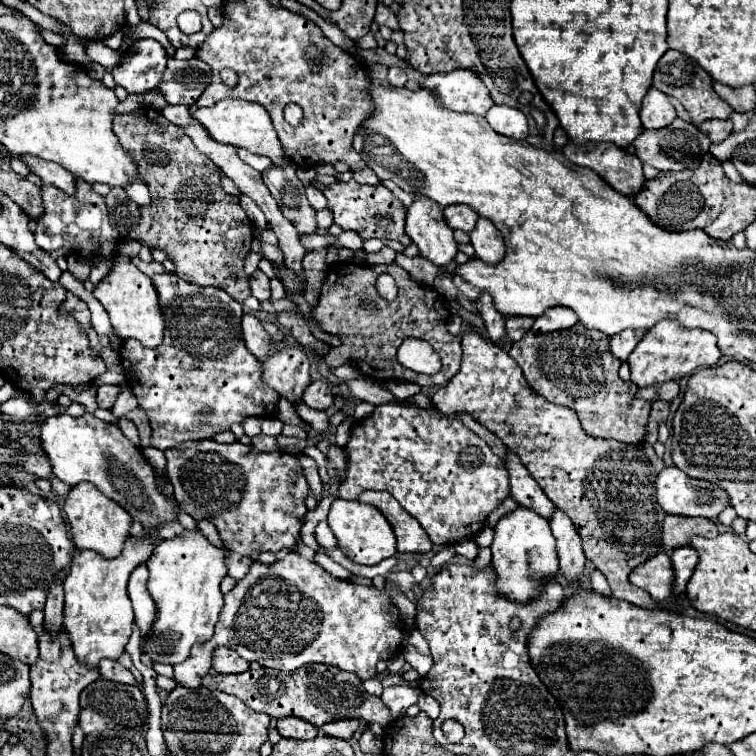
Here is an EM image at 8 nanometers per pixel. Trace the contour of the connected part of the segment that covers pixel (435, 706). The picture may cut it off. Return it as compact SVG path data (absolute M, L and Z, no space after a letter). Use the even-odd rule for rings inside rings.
M421 692L417 705L420 710L425 711L431 719L435 720L440 713L440 705L439 703L430 695L427 695Z

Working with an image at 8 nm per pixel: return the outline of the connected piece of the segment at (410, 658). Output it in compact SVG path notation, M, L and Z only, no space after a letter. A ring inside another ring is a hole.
M413 646L406 647L403 650L405 660L419 673L420 677L424 677L433 665L431 656L420 654Z

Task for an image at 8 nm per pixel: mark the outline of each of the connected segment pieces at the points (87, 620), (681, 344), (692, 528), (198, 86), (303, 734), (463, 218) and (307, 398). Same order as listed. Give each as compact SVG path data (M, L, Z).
M129 537L125 549L115 559L105 559L93 551L77 551L69 575L65 577L65 611L63 627L71 639L77 661L85 667L97 669L101 659L117 659L129 641L133 609L127 595L127 581L131 571L145 563L151 555L149 541Z
M659 321L637 343L627 363L631 367L631 381L637 387L649 387L665 381L679 381L699 367L713 367L721 359L717 337L701 329L683 329L677 321Z
M665 515L663 521L663 549L673 551L689 543L691 537L717 537L717 525L711 519L703 517L681 517L681 515Z
M169 59L161 85L157 87L171 105L195 105L211 81L211 69L201 59Z
M289 717L289 719L281 719L277 721L277 731L281 733L281 737L289 737L289 739L315 739L317 737L317 727L299 719L299 717Z
M451 205L443 209L445 221L449 223L449 227L453 229L463 229L463 231L473 231L473 225L477 223L479 215L477 211L469 209L469 205Z
M325 379L311 381L303 393L303 401L313 409L321 409L321 411L329 409L333 405L333 393L329 389L329 383Z

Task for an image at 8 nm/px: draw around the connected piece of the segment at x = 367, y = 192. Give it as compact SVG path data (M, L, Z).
M351 179L349 183L337 181L329 185L329 189L325 191L325 197L329 201L333 221L339 227L357 231L363 239L379 237L379 239L395 239L395 241L401 241L403 245L411 243L409 235L405 235L405 207L383 183L361 185L355 179Z

